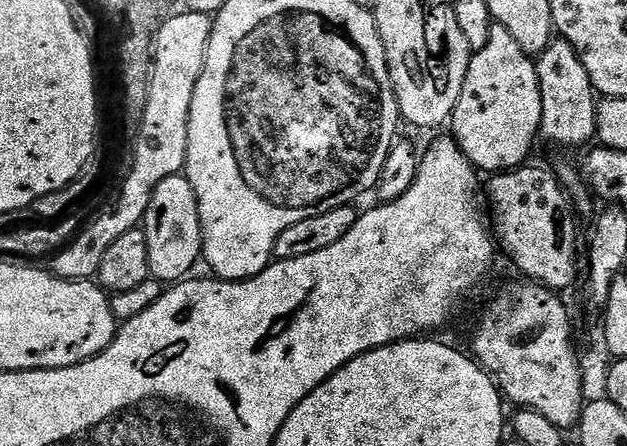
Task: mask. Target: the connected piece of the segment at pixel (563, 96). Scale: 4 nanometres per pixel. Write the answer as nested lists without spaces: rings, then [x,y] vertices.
[[[562,38],[555,39],[536,60],[539,93],[542,94],[541,139],[558,146],[580,146],[596,135],[595,89],[575,50]]]

